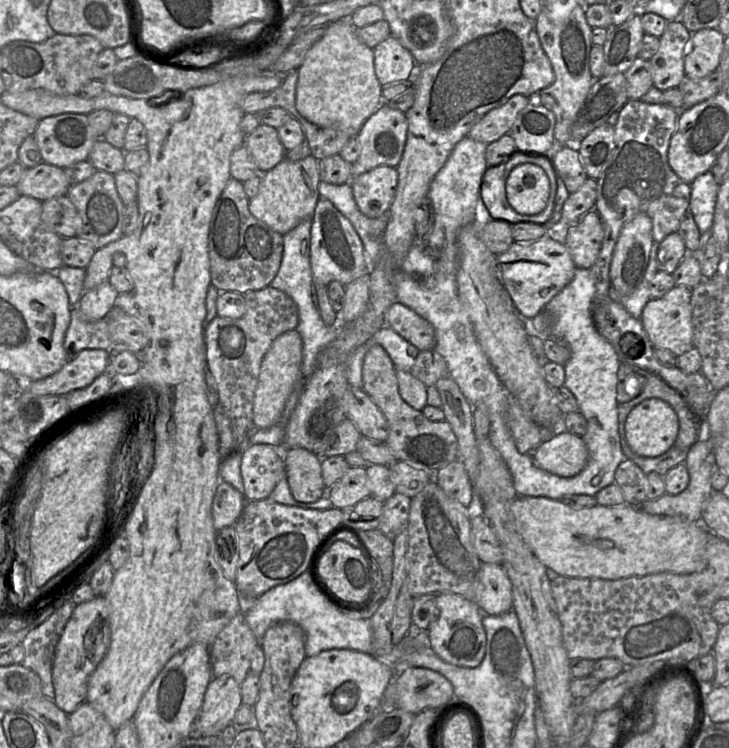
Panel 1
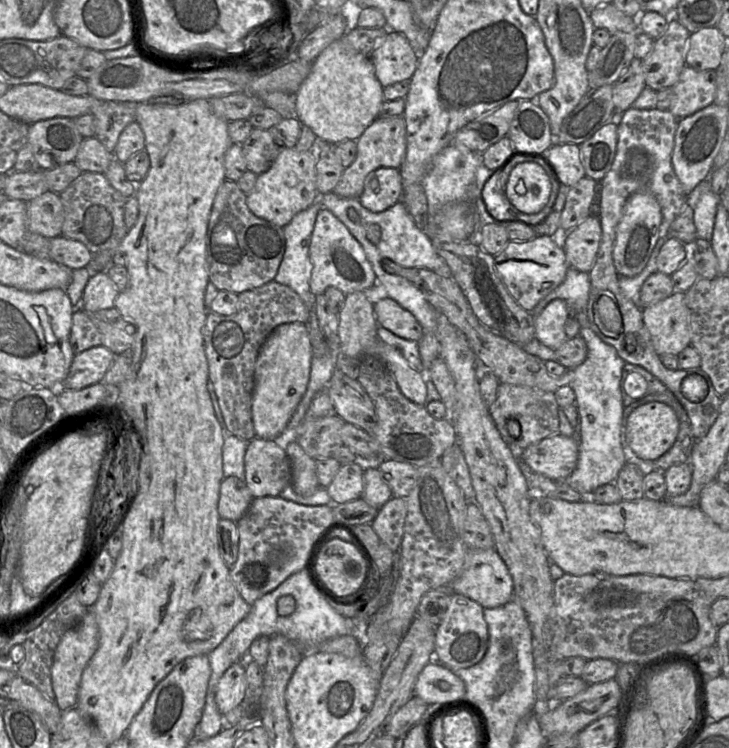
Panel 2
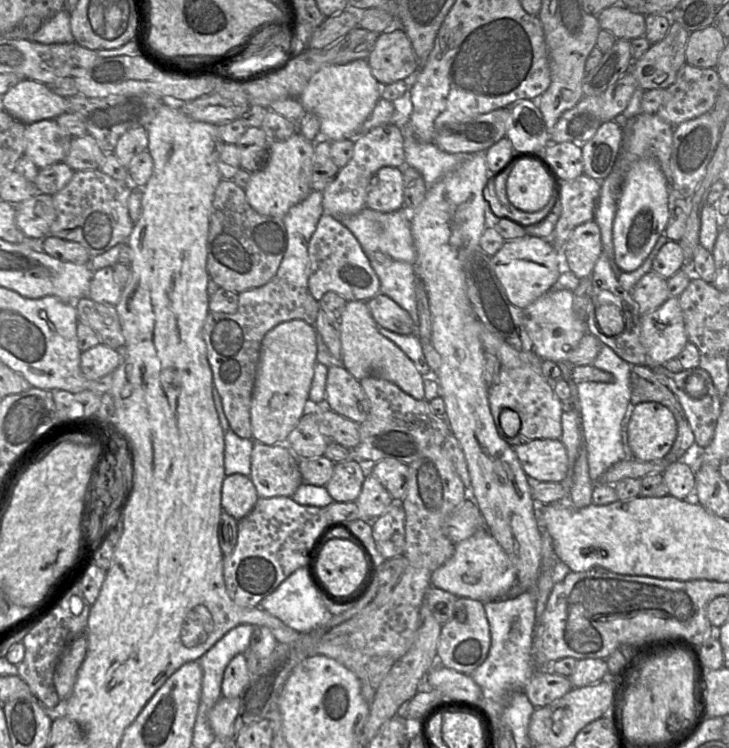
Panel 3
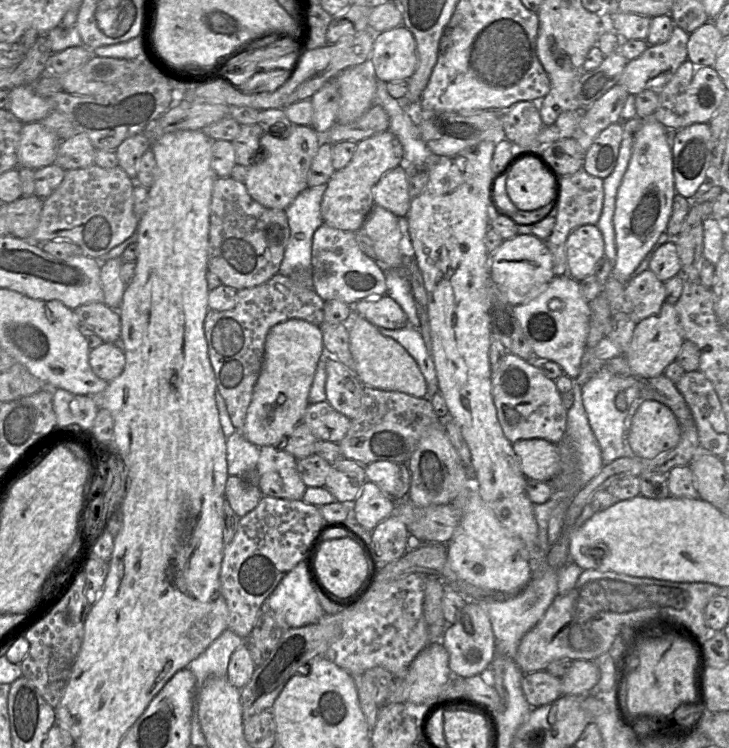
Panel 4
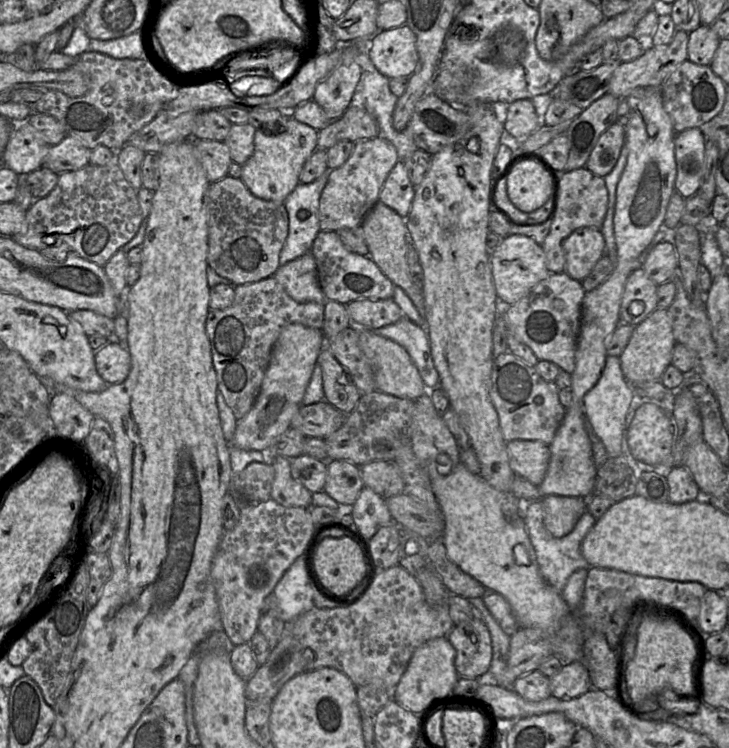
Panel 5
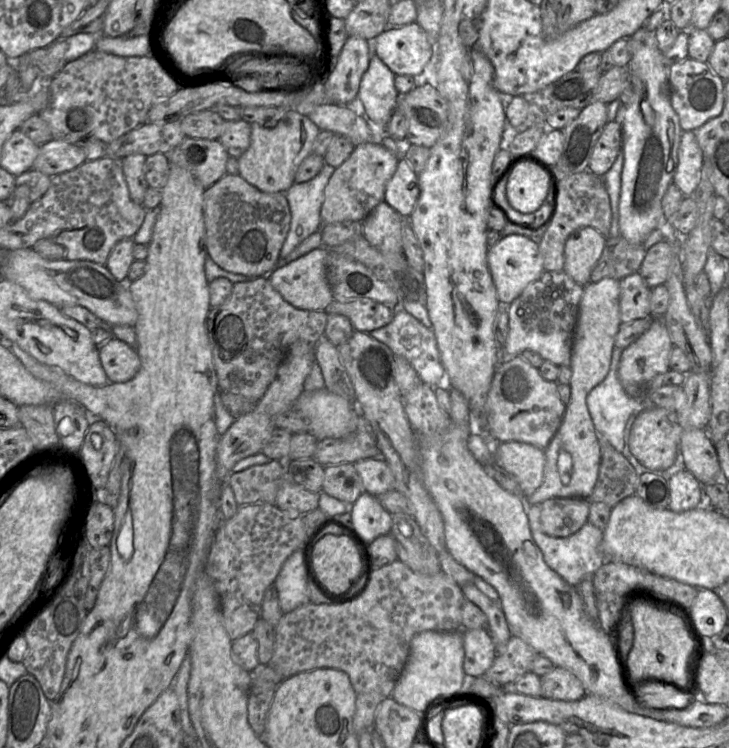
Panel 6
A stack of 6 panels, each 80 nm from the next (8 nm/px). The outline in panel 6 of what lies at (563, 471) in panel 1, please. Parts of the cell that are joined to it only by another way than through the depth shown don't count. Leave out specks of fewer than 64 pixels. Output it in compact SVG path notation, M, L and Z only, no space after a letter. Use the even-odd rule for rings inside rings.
M499 442L493 445L494 461L518 483L521 496L528 498L543 481L544 450L524 442Z

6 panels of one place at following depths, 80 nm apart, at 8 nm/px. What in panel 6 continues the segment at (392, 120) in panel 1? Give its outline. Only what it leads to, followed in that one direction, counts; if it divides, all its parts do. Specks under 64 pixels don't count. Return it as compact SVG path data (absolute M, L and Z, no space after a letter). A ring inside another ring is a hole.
M379 141L355 146L348 159L335 169L325 187L320 212L322 225L344 221L362 222L384 201L386 185L394 175L399 160Z

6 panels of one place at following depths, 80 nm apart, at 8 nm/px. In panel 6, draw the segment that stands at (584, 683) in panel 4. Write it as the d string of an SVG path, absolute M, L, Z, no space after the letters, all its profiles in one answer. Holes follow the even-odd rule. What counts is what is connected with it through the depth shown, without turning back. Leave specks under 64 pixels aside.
M554 667L549 673L540 676L541 697L552 700L576 701L587 692L582 682L569 670Z

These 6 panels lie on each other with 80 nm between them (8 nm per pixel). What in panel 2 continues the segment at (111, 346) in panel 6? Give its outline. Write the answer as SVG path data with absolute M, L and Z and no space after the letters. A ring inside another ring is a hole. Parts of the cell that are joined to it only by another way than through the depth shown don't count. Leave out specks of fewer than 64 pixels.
M103 345L84 350L74 356L67 377L59 390L79 390L99 383L111 366L115 354Z

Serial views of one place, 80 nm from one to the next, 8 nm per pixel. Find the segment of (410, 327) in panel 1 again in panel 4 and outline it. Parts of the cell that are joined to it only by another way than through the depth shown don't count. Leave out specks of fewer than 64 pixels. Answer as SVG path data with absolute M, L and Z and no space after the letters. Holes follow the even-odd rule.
M385 294L374 299L365 298L351 306L352 310L376 327L400 329L408 325L408 318L400 305Z

